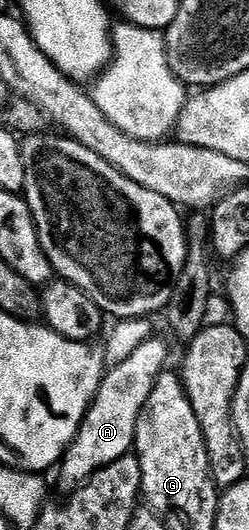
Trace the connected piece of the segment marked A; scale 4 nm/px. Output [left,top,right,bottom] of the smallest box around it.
[59,336,169,491]

